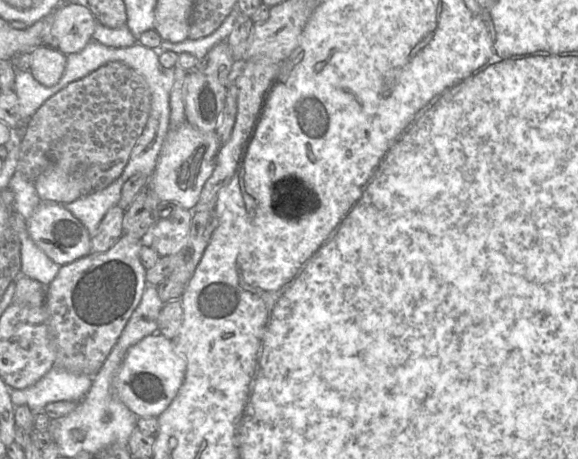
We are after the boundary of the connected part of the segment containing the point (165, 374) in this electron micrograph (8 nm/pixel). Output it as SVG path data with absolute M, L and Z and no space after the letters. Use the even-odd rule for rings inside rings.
M156 332L129 348L115 377L114 388L119 399L137 417L160 417L177 397L186 375L186 362L175 340Z

